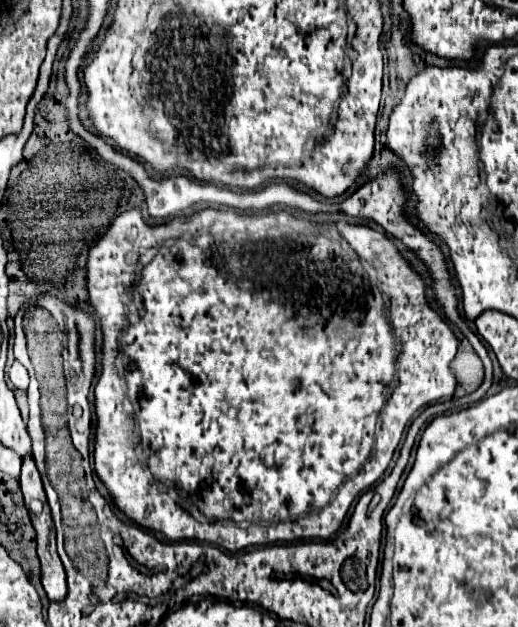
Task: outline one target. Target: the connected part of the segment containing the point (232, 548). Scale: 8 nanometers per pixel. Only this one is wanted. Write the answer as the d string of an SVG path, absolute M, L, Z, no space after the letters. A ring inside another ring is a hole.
M207 206L206 208L195 212L190 217L176 217L176 219L172 219L170 223L164 223L164 225L148 225L148 223L144 223L144 219L142 219L142 211L140 211L140 209L130 209L130 211L120 213L120 215L112 221L112 225L108 227L108 231L106 231L106 233L96 241L96 245L88 251L88 261L86 261L86 289L88 289L88 297L90 297L92 307L95 308L95 313L98 316L98 319L100 319L102 335L104 335L104 343L102 343L102 371L100 371L100 377L98 377L98 383L96 383L96 389L94 389L94 395L96 395L96 399L94 399L94 407L96 407L94 471L96 471L96 475L100 477L100 481L104 483L104 487L108 489L108 493L110 493L114 505L116 505L116 507L118 507L128 519L132 519L136 525L140 525L140 527L144 527L144 529L150 529L150 531L160 531L160 533L164 533L170 541L198 539L198 541L204 541L204 543L214 543L214 545L218 545L218 547L224 547L224 549L230 551L230 553L236 553L236 551L246 549L246 547L252 547L252 545L262 545L262 543L264 543L264 545L270 545L270 543L276 543L276 541L278 541L278 543L292 543L292 541L302 541L302 539L328 539L330 535L338 533L338 529L342 527L342 523L344 523L344 519L346 519L346 513L348 513L352 501L354 501L364 489L372 487L372 485L382 477L382 473L386 471L386 467L388 467L388 463L390 463L390 459L392 459L392 453L394 453L394 449L396 449L396 445L398 445L398 441L400 441L400 437L402 437L402 431L404 431L406 423L412 419L412 415L414 415L418 409L422 409L424 405L428 405L428 403L434 403L434 401L438 401L438 399L442 399L442 397L452 397L452 395L454 395L454 389L456 389L456 377L454 377L454 373L450 371L450 361L454 359L454 355L456 355L456 351L458 351L458 339L456 339L454 331L450 329L450 325L448 325L448 323L446 323L446 321L444 321L444 319L442 319L442 317L440 317L440 315L438 315L438 313L426 303L426 285L424 285L422 277L412 269L412 265L400 255L400 251L396 249L396 245L394 245L392 240L386 237L384 233L375 231L367 225L349 224L342 220L336 221L336 223L312 223L312 221L308 221L308 219L302 219L302 217L296 219L296 221L292 221L290 217L286 217L286 213L284 213L284 219L282 219L282 213L280 213L280 215L278 215L278 213L266 213L266 215L240 215L236 213L236 211L232 211L232 209L216 209ZM186 227L198 227L198 233L194 233L194 237L184 237ZM344 239L351 247L353 247L358 255L356 255L354 251L348 249L348 245L344 243ZM150 247L158 247L158 253L154 255L152 261L142 263L142 267L140 267L140 271L138 271L138 275L136 275L136 281L134 281L134 267L136 267L136 263L138 263L140 249L150 249ZM360 260L376 260L377 264L375 268L379 269L378 277L380 281L378 281L376 273L374 273L374 271L368 271L368 267L366 267L366 265ZM122 289L130 289L130 291L126 293L128 309L126 309L123 302ZM123 329L124 335L122 335L122 341L119 343L117 339L118 332ZM120 351L122 351L124 375L122 370L119 370L115 364ZM126 387L128 387L128 399L130 399L130 403L134 405L134 415L136 415L138 425L140 425L140 449L142 449L142 453L146 455L146 467L148 467L148 471L150 471L152 477L154 477L160 485L164 485L166 489L176 489L176 491L180 491L182 497L198 499L198 501L190 501L190 503L192 503L194 507L198 507L198 511L200 511L206 519L214 519L214 521L206 521L206 519L196 521L188 511L184 511L176 501L172 501L172 499L168 497L168 493L160 493L160 491L158 491L158 485L154 485L154 481L150 481L150 473L146 473L146 469L142 469L142 465L138 465L138 459L136 459L136 453L134 453L134 429L130 429L130 417L126 417L126 413L122 413L122 395L124 395L124 388ZM290 515L294 515L294 517L298 517L298 519L296 519L296 521L286 521ZM230 521L234 521L234 523L258 523L258 525L250 525L248 529L242 529L240 525L230 525Z

